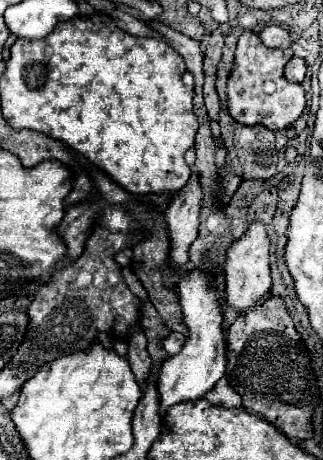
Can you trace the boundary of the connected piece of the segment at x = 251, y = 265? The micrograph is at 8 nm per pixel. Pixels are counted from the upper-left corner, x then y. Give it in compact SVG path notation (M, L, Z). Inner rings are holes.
M252 222L244 236L236 240L226 252L226 302L236 312L246 312L262 304L270 296L272 276L270 276L270 236L262 222Z

